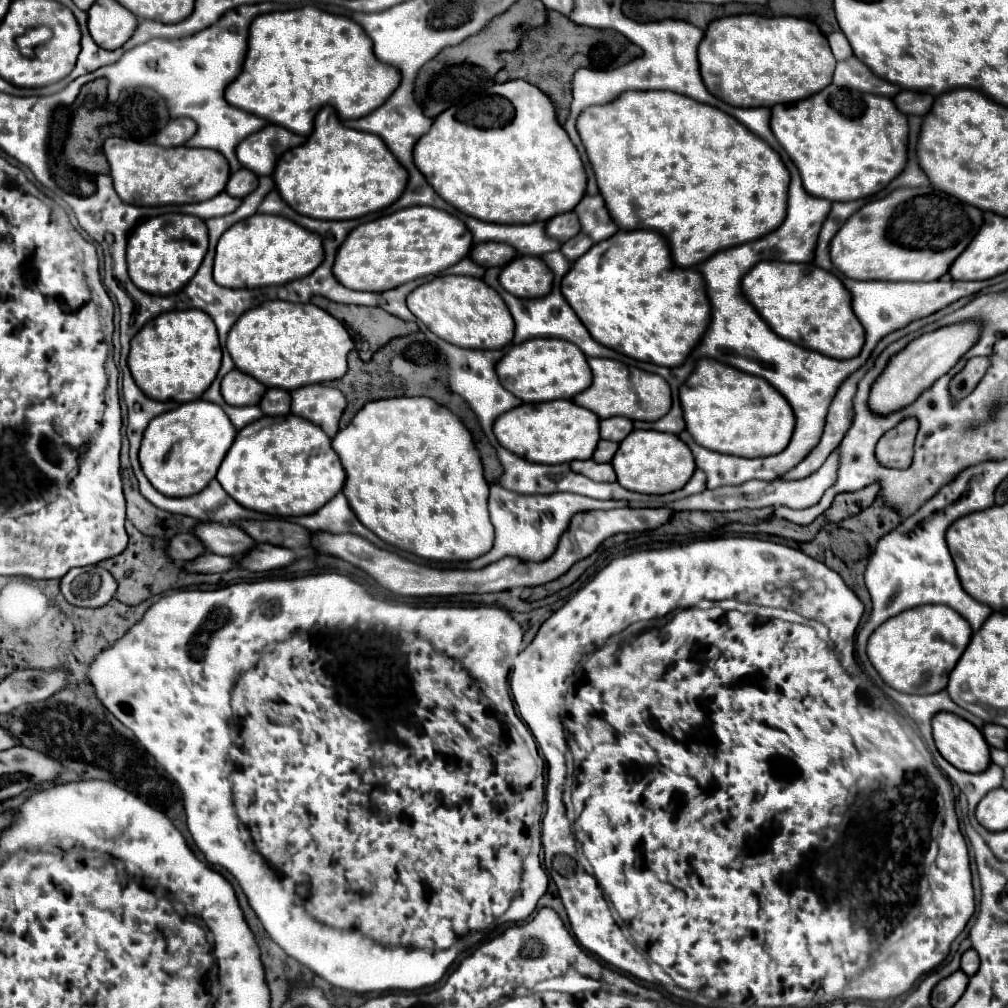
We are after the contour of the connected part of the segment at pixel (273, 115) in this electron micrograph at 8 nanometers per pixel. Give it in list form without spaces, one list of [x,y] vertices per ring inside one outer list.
[[[303,6],[299,10],[261,14],[253,20],[243,72],[227,86],[225,98],[235,108],[261,116],[271,124],[291,128],[291,132],[299,132],[301,136],[309,136],[313,130],[313,118],[321,106],[337,108],[341,120],[363,118],[367,112],[379,108],[391,92],[395,92],[399,80],[399,68],[375,60],[375,54],[371,52],[371,38],[355,20],[323,12],[315,6]]]

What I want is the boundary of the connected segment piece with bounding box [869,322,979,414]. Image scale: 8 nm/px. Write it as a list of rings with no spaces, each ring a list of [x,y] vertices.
[[[973,322],[939,328],[935,332],[915,338],[909,346],[905,346],[899,354],[891,358],[883,374],[873,384],[869,396],[871,410],[877,414],[891,414],[891,410],[899,410],[911,404],[911,400],[915,400],[921,390],[929,388],[939,376],[947,374],[953,368],[955,360],[975,342],[975,338],[979,338],[979,326]]]

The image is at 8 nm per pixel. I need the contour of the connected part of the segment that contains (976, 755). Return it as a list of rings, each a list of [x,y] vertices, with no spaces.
[[[939,712],[933,716],[933,738],[943,758],[963,772],[983,772],[991,764],[983,734],[961,716]]]

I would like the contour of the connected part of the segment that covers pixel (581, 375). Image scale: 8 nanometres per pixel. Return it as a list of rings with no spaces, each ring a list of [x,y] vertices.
[[[531,338],[513,346],[497,362],[497,374],[503,388],[523,402],[549,402],[559,398],[571,400],[575,394],[591,386],[591,368],[587,358],[579,352],[579,348],[575,348],[575,344],[561,338]]]

